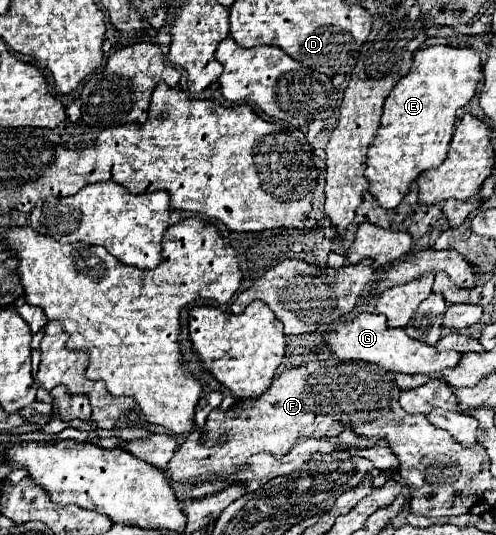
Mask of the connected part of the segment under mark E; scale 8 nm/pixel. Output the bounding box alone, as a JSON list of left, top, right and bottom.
[368,45,480,209]

